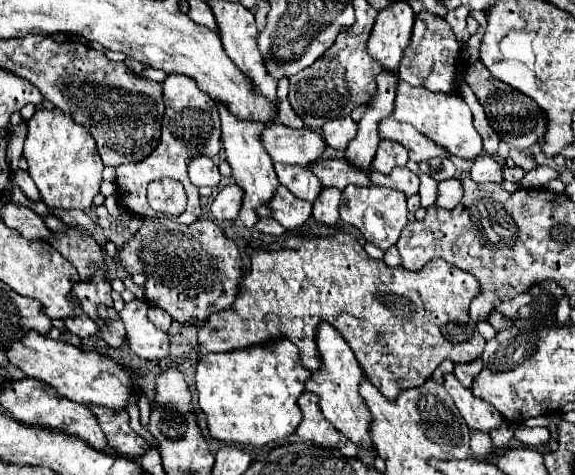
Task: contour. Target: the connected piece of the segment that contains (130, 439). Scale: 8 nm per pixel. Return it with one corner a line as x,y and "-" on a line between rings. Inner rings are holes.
93,405
91,411
95,413
101,429
107,435
107,447
129,455
129,457
141,457
151,445
149,443
139,443
139,435
131,429
129,425
129,415
125,409
121,411
113,411
113,409
105,409
99,405

